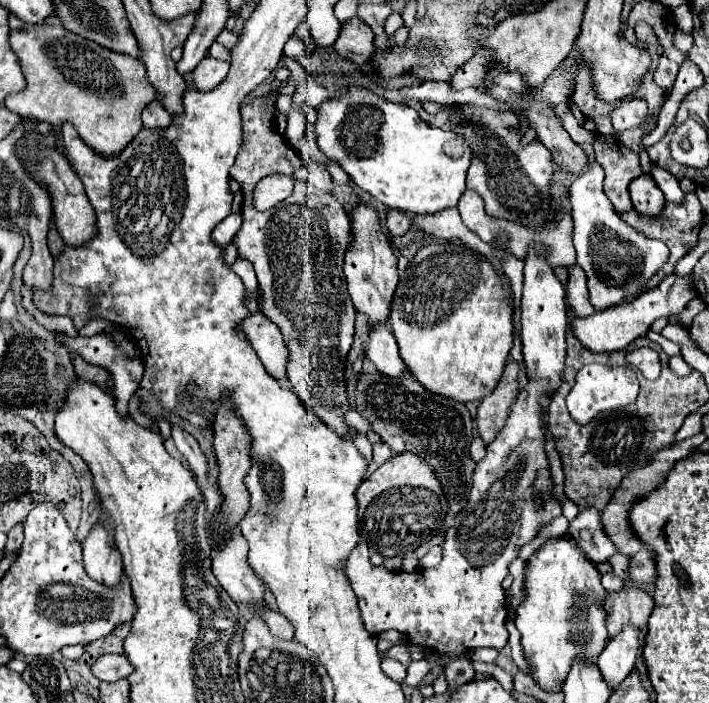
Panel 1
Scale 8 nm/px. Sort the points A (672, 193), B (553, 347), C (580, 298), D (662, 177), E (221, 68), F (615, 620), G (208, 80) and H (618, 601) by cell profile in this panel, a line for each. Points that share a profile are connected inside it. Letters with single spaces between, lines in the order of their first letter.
A D
B
C
E G
F H

